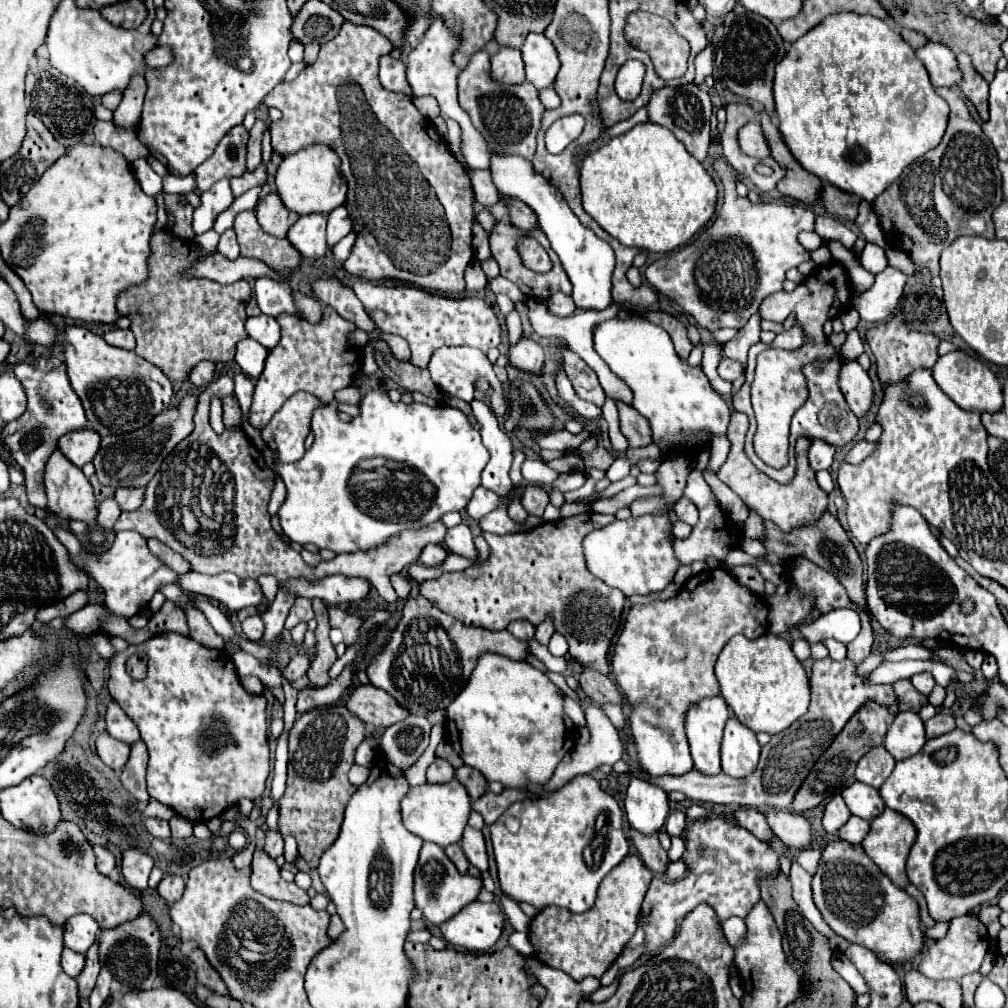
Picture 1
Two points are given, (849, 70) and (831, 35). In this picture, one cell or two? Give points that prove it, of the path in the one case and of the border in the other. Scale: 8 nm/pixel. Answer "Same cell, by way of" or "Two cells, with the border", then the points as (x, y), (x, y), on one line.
Same cell, by way of (849, 45)

